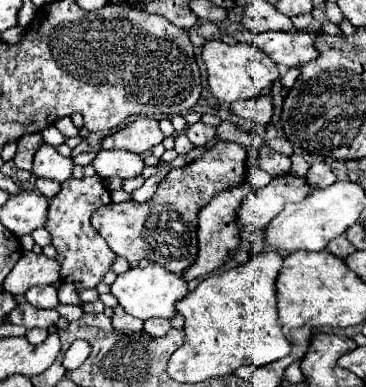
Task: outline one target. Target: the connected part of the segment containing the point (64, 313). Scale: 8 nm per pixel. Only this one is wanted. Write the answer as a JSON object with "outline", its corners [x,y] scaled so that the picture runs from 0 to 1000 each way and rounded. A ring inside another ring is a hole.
{"outline":[[[156,788],[156,804],[161,804],[161,814],[167,819],[178,819],[183,829],[205,829],[205,824],[216,824],[221,814],[227,814],[227,804],[221,804],[221,793],[210,793],[210,788]]]}

